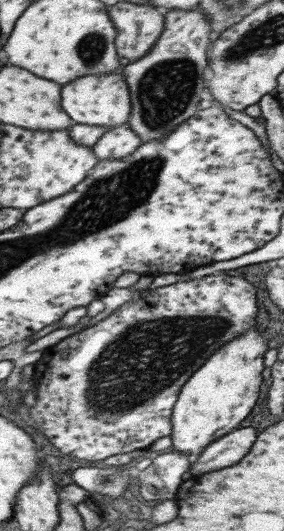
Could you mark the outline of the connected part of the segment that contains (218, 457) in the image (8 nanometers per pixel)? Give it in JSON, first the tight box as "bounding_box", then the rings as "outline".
{"bounding_box":[191,426,259,476],"outline":[[[247,426],[225,434],[221,440],[215,440],[201,452],[197,462],[191,466],[191,474],[201,476],[211,470],[221,470],[221,468],[229,468],[231,464],[237,464],[253,448],[253,442],[257,440],[257,432],[259,430]]]}

